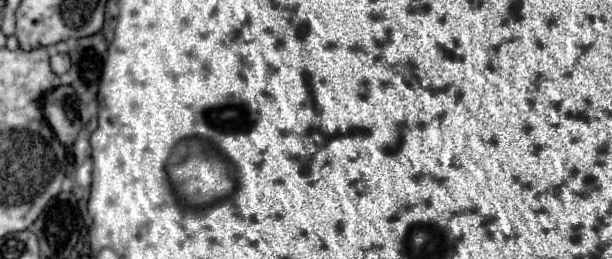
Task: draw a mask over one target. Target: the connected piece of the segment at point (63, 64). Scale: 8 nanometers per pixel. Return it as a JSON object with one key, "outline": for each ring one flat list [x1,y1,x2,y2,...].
{"outline":[[53,54,51,56,51,68,53,68,53,72,57,76,65,74,69,70,69,66,71,66,71,62,69,62,69,56,67,54]]}

